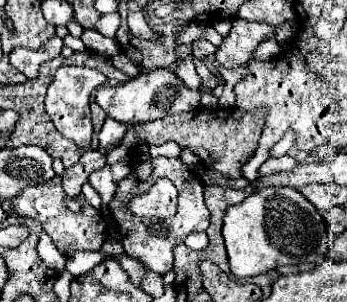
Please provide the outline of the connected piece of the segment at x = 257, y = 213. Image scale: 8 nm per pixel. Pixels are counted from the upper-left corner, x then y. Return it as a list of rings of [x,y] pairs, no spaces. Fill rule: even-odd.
[[[268,186],[258,190],[258,194],[250,194],[242,204],[236,204],[226,210],[222,236],[228,250],[228,264],[230,272],[238,278],[244,276],[258,276],[272,268],[284,264],[300,264],[300,262],[316,262],[316,256],[324,256],[330,248],[330,234],[322,214],[294,188],[284,186]]]

